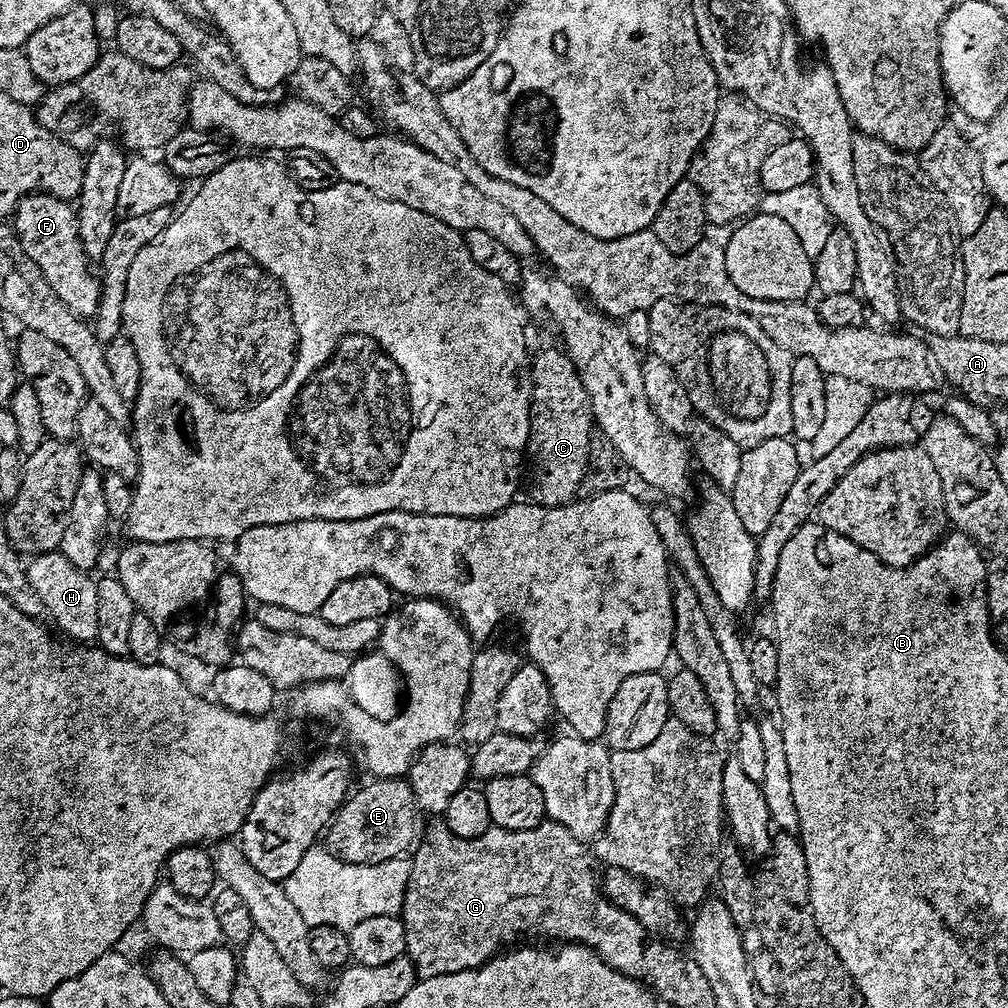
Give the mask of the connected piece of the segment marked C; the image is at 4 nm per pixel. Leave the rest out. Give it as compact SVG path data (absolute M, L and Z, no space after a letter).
M563 347L544 348L530 360L532 401L526 464L532 467L536 483L535 503L555 506L569 503L577 495L584 472L589 471L588 455L594 435L592 403L582 378Z

